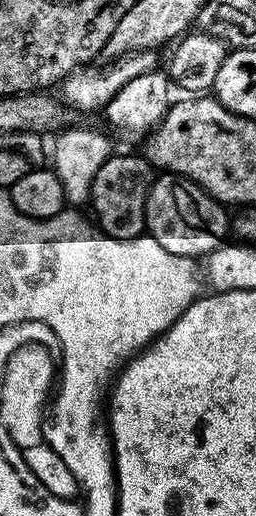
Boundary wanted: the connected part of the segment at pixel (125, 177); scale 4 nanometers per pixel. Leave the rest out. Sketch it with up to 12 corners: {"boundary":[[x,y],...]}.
{"boundary":[[109,154],[90,196],[112,239],[145,234],[154,168],[143,154]]}

